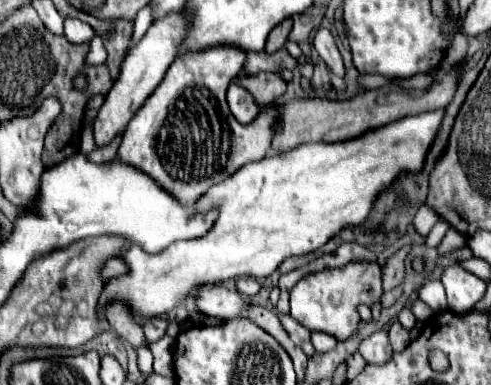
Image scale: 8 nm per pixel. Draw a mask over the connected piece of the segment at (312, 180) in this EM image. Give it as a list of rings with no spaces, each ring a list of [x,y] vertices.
[[[446,109],[406,115],[404,119],[398,119],[384,127],[366,131],[358,139],[348,139],[344,143],[308,143],[288,153],[278,153],[272,157],[264,157],[256,163],[244,165],[224,183],[212,187],[194,205],[196,213],[206,213],[212,207],[218,207],[220,211],[208,235],[200,239],[192,239],[192,241],[172,243],[168,249],[160,253],[146,253],[140,247],[132,245],[124,253],[124,259],[130,267],[128,273],[122,277],[110,279],[110,283],[102,291],[100,305],[104,307],[106,301],[114,297],[124,297],[130,303],[132,313],[138,313],[140,317],[156,317],[156,315],[170,311],[174,305],[178,305],[178,301],[184,299],[188,293],[192,293],[194,287],[208,285],[208,283],[214,285],[214,283],[240,277],[240,275],[248,275],[256,279],[268,277],[276,271],[276,267],[286,257],[318,251],[342,229],[352,227],[352,225],[354,227],[362,225],[368,219],[376,197],[386,187],[390,187],[396,181],[396,177],[400,177],[402,173],[416,175],[422,171],[426,155],[430,147],[434,145],[436,135],[440,131],[444,113]]]

